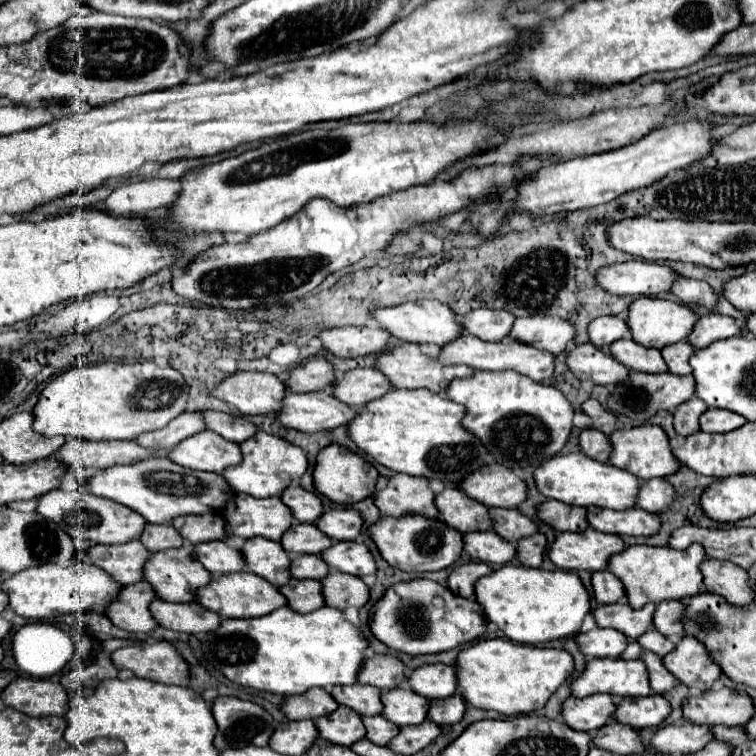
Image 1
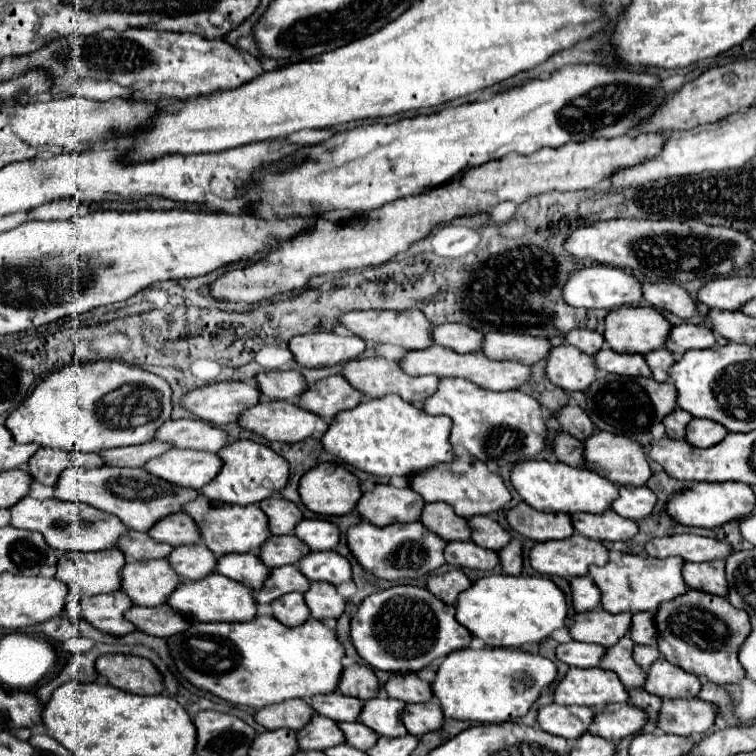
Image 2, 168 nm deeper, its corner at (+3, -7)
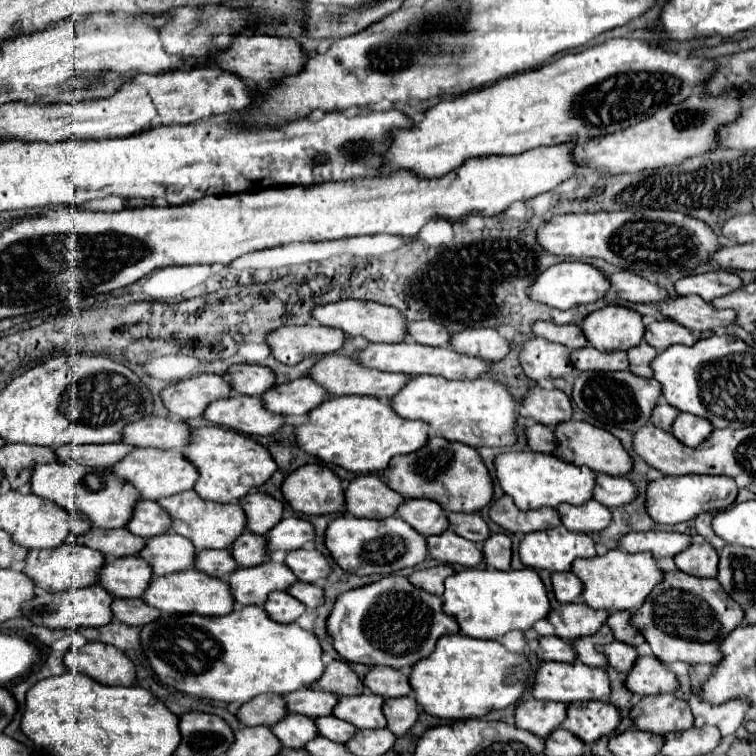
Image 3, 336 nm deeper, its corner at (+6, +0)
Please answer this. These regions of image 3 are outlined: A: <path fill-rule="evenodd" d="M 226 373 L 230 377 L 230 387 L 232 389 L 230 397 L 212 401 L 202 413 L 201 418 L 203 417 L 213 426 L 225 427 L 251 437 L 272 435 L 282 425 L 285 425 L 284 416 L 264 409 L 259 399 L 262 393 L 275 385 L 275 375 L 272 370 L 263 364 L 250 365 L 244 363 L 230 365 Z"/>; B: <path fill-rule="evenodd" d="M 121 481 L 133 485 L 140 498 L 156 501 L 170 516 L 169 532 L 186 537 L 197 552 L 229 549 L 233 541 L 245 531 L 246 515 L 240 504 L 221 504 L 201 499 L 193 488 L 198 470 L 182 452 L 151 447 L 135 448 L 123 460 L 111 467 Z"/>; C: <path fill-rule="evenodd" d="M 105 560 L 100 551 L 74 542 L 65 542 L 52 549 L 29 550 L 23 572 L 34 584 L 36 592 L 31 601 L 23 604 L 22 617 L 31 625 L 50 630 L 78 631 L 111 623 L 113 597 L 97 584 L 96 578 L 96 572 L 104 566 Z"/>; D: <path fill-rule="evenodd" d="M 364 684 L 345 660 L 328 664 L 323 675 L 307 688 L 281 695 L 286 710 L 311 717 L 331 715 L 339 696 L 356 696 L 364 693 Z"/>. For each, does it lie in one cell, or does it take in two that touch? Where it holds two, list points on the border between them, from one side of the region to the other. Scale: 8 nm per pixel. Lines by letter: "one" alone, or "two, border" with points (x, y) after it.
A: two, border (232, 393), (235, 391), (259, 397)
B: two, border (192, 490), (189, 489), (169, 496), (162, 496), (157, 502)
C: two, border (96, 584), (64, 588), (53, 592), (43, 589), (36, 590)
D: two, border (307, 688), (333, 692), (338, 696)

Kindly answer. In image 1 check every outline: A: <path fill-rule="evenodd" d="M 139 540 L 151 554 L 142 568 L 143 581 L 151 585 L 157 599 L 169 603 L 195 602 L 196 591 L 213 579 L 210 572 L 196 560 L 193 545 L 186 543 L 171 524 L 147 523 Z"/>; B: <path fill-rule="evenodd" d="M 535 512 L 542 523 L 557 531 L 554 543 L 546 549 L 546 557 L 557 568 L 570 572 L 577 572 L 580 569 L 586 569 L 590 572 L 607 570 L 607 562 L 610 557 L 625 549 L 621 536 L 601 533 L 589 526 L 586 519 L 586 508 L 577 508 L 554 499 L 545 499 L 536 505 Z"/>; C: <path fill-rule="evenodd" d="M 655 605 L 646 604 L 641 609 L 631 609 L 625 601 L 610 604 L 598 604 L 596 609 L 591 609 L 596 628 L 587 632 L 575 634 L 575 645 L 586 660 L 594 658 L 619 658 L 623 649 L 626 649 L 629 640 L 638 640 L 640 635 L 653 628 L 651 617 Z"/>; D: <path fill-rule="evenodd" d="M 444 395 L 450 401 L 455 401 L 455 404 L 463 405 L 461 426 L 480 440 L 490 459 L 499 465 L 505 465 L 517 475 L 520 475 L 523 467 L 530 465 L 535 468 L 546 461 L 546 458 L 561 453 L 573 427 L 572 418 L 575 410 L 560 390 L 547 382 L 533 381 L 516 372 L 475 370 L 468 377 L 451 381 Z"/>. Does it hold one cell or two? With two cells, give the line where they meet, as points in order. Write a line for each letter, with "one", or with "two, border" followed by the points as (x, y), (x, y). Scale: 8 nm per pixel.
A: two, border (185, 543), (179, 547), (164, 548), (151, 554)
B: two, border (588, 526), (579, 531), (565, 530), (557, 533)
C: two, border (596, 626), (611, 627), (628, 640)
D: one

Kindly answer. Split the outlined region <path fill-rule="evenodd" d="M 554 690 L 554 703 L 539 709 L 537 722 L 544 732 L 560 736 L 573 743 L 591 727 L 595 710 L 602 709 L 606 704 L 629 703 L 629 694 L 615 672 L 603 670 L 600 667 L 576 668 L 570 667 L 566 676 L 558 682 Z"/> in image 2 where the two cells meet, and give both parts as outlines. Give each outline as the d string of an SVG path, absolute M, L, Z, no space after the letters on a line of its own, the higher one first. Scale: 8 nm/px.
M570 667L554 690L554 703L602 709L606 704L629 703L629 694L615 672L600 667Z
M552 703L539 709L537 722L544 732L550 732L551 735L560 736L573 743L576 738L588 733L593 717L594 708Z

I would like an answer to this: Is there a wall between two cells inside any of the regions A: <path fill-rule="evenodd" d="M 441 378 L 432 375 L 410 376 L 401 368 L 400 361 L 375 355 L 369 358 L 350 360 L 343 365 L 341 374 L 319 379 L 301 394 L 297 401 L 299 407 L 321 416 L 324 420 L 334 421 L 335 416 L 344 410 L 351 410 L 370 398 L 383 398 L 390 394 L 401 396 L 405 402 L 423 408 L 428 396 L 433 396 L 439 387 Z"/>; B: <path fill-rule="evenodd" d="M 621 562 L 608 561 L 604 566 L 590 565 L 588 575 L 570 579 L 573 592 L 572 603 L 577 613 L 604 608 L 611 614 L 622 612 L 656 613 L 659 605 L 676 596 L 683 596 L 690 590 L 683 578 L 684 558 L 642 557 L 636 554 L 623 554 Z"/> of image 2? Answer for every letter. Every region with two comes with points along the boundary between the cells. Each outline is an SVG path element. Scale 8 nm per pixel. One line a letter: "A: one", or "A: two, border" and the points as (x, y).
A: two, border (341, 373), (354, 386), (367, 397)
B: two, border (588, 575), (600, 592), (600, 607)

